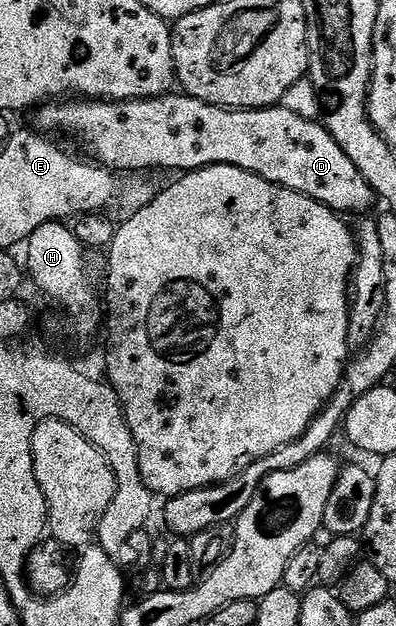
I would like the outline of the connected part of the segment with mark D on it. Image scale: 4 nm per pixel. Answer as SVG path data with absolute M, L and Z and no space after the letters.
M168 92L159 98L128 102L51 100L40 105L37 113L34 125L40 131L80 138L94 161L115 172L190 172L203 166L236 166L301 192L343 216L362 215L377 202L369 180L341 152L341 144L333 140L326 126L297 116L282 104L266 110L225 110L182 92Z

